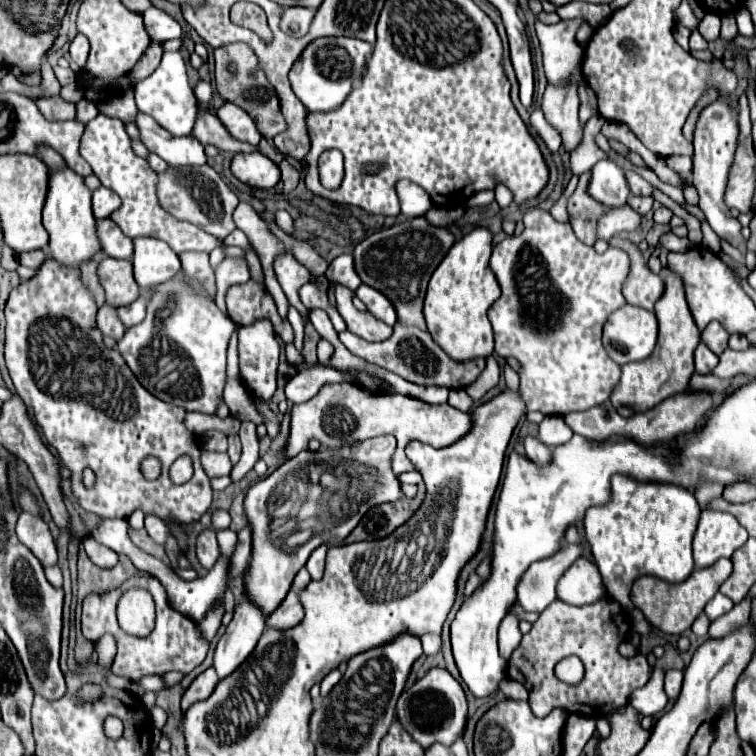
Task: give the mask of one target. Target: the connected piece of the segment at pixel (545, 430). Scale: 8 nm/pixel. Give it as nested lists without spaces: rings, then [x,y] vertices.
[[[544,417],[544,421],[540,423],[538,439],[548,447],[562,445],[570,441],[570,437],[572,437],[572,429],[564,423],[562,417]]]

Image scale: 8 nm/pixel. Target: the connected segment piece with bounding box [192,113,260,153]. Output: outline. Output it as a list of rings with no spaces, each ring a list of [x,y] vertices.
[[[210,113],[198,115],[198,121],[196,121],[192,133],[202,145],[216,145],[220,151],[230,151],[230,153],[256,153],[256,151],[260,151],[256,145],[246,145],[242,141],[240,143],[234,141],[234,137],[230,137],[230,133],[218,121],[218,117],[210,115]]]

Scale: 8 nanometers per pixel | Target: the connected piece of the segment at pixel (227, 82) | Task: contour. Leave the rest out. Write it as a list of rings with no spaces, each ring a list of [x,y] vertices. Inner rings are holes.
[[[230,43],[224,47],[218,47],[214,51],[216,57],[216,89],[218,93],[230,101],[242,107],[258,125],[260,133],[264,137],[274,137],[276,133],[286,131],[286,119],[282,117],[280,105],[278,105],[278,93],[274,93],[274,87],[266,81],[266,73],[258,67],[258,57],[254,51],[250,51],[250,45],[246,43]],[[236,61],[236,73],[232,75],[228,71],[228,65]]]

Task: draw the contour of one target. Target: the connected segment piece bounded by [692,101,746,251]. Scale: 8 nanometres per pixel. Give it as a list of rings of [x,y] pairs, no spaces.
[[[714,101],[710,105],[706,105],[696,121],[694,127],[694,187],[698,189],[700,195],[700,203],[698,207],[704,211],[706,221],[710,223],[710,227],[716,231],[716,235],[724,241],[728,241],[732,247],[742,249],[746,247],[746,239],[742,237],[742,225],[738,219],[734,219],[730,215],[728,205],[724,203],[724,191],[726,191],[726,181],[730,175],[730,165],[734,161],[734,151],[736,151],[736,141],[738,141],[738,121],[732,109],[726,107],[726,103],[722,101]]]

